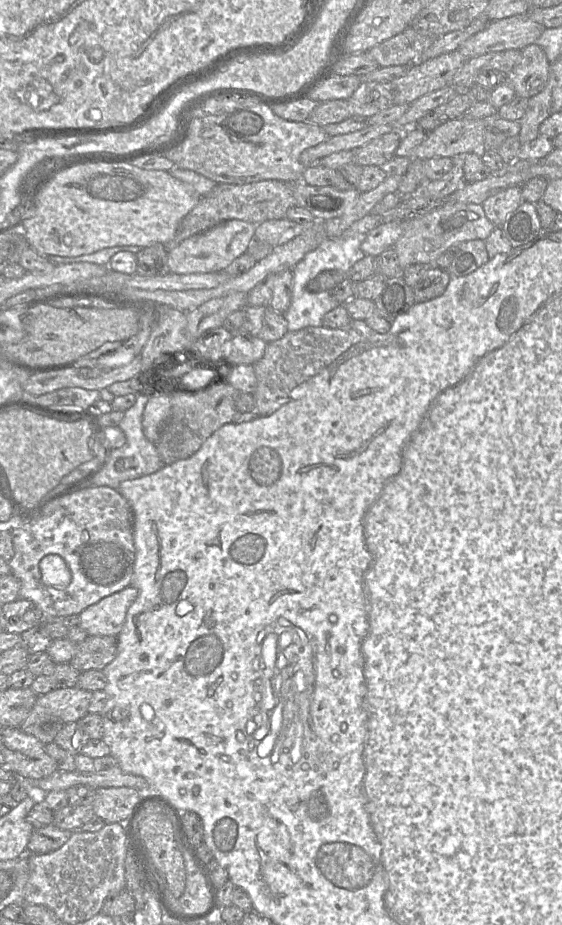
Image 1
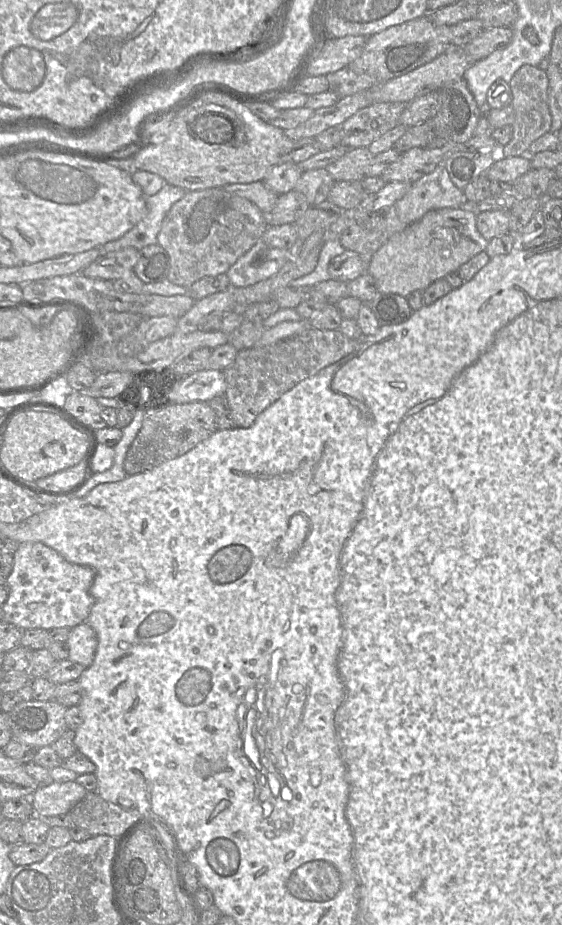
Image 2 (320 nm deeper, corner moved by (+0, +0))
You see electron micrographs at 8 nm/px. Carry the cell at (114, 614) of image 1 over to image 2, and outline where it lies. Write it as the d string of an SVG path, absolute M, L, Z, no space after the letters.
M83 622L70 630L70 636L66 641L71 661L88 668L95 657L98 646L98 638L95 630Z

